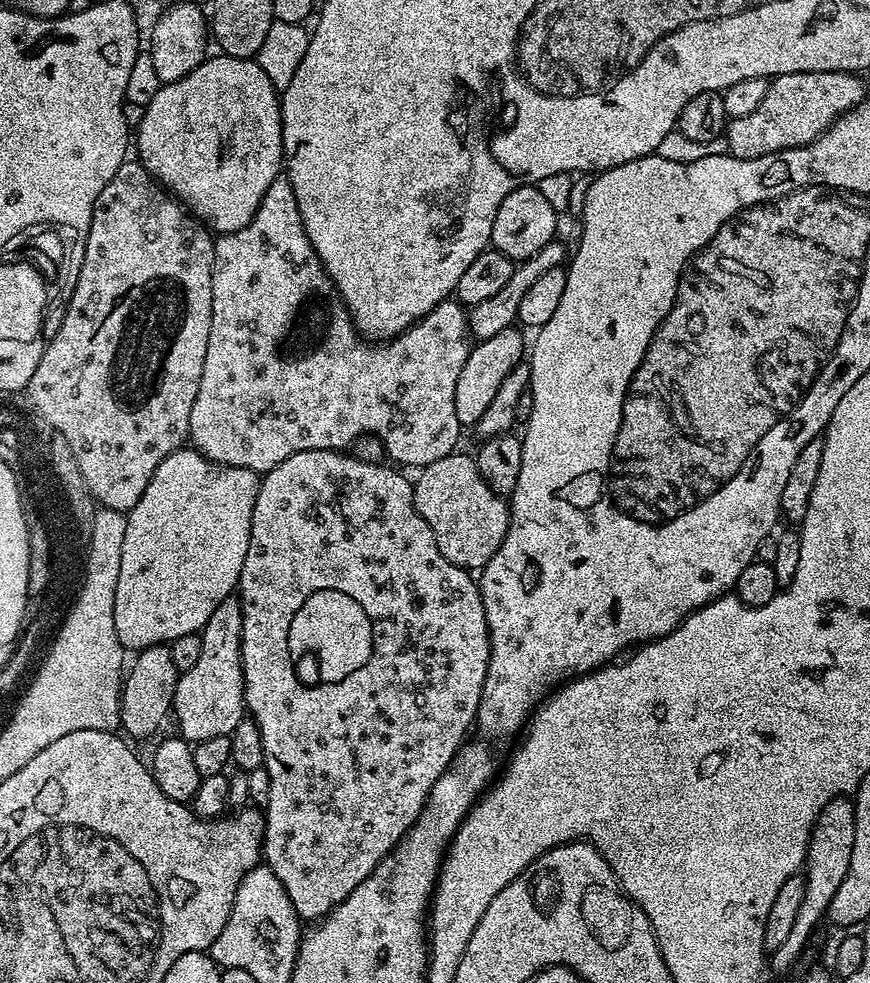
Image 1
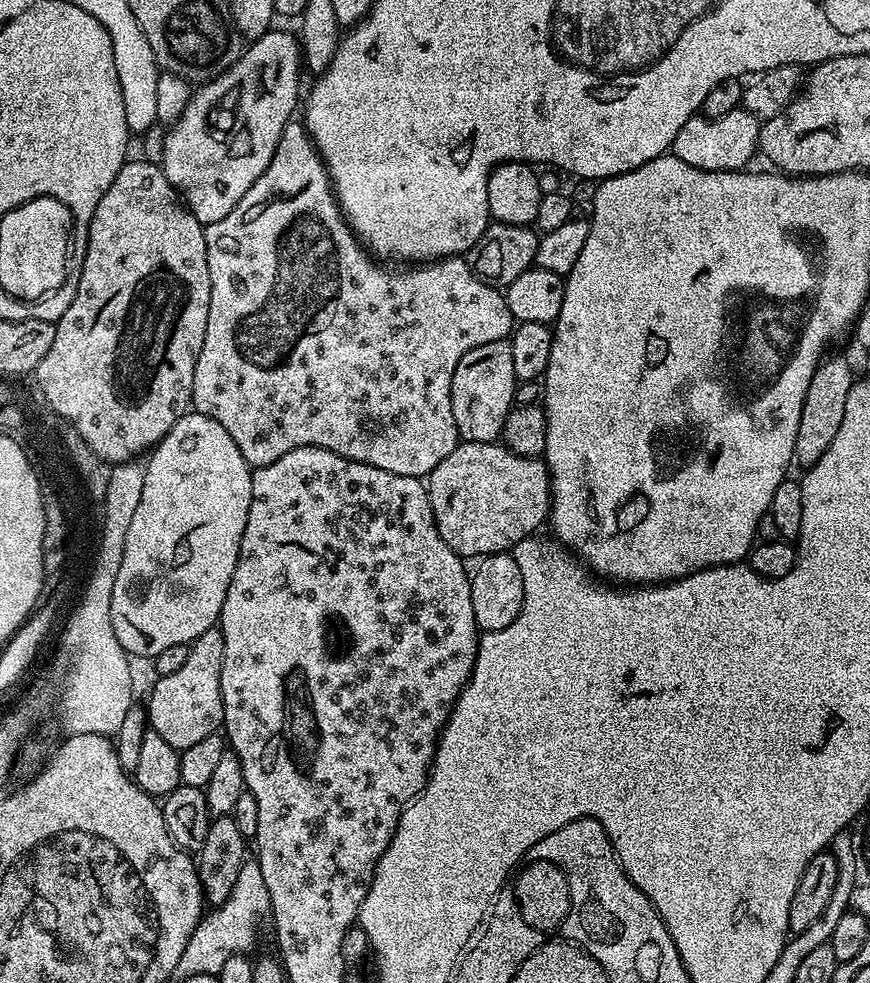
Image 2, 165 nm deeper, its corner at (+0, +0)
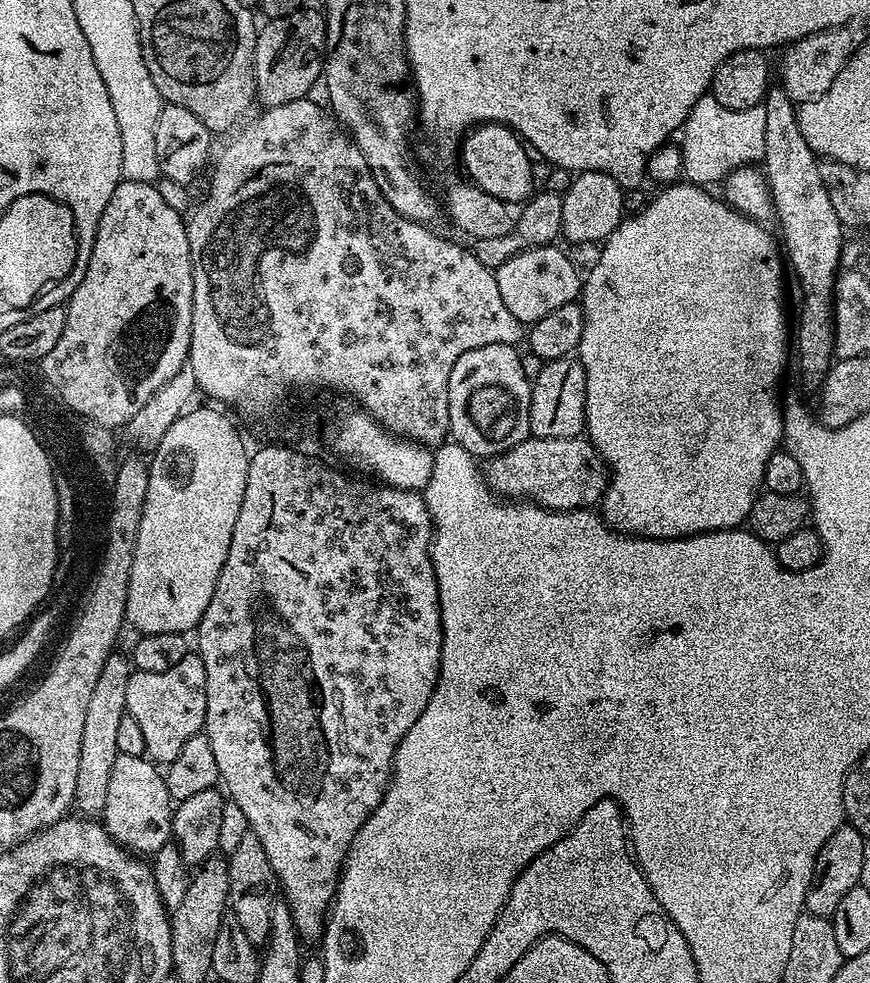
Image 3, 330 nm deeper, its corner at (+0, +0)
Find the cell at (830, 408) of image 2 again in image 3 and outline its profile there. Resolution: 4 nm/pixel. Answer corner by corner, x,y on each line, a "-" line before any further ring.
772,86
764,95
763,106
766,110
766,150
762,171
768,179
775,219
780,219
787,263
791,271
792,268
796,271
800,288
804,291
804,301
800,304
800,325
794,328
794,356
800,359
803,382
816,388
823,383
825,374
834,363
834,297
838,273
842,268
840,259
844,256
846,229
838,214
834,214
830,194
826,194
818,157
810,150
806,138
802,138
796,117
797,105
792,103
783,88

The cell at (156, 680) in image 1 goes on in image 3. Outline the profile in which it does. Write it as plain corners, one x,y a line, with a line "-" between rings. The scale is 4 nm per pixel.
120,754
110,769
110,787
102,813
104,829
116,843
141,857
151,857
172,840
174,801
166,790
161,769
151,759

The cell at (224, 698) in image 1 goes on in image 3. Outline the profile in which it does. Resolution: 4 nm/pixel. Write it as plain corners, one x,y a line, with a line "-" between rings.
189,654
178,662
171,670
163,674
146,674
133,671
130,686
126,686
127,715
132,716
142,729
142,738
146,738
146,753
157,765
167,766
178,758
182,746
190,742
190,738
201,735
206,718
206,666
199,654

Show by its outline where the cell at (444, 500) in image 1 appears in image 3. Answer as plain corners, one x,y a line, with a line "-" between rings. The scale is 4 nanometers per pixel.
529,438
483,465
484,481
501,498
531,502
553,512
573,512
575,508
591,509
604,499
610,483
602,457
586,438

